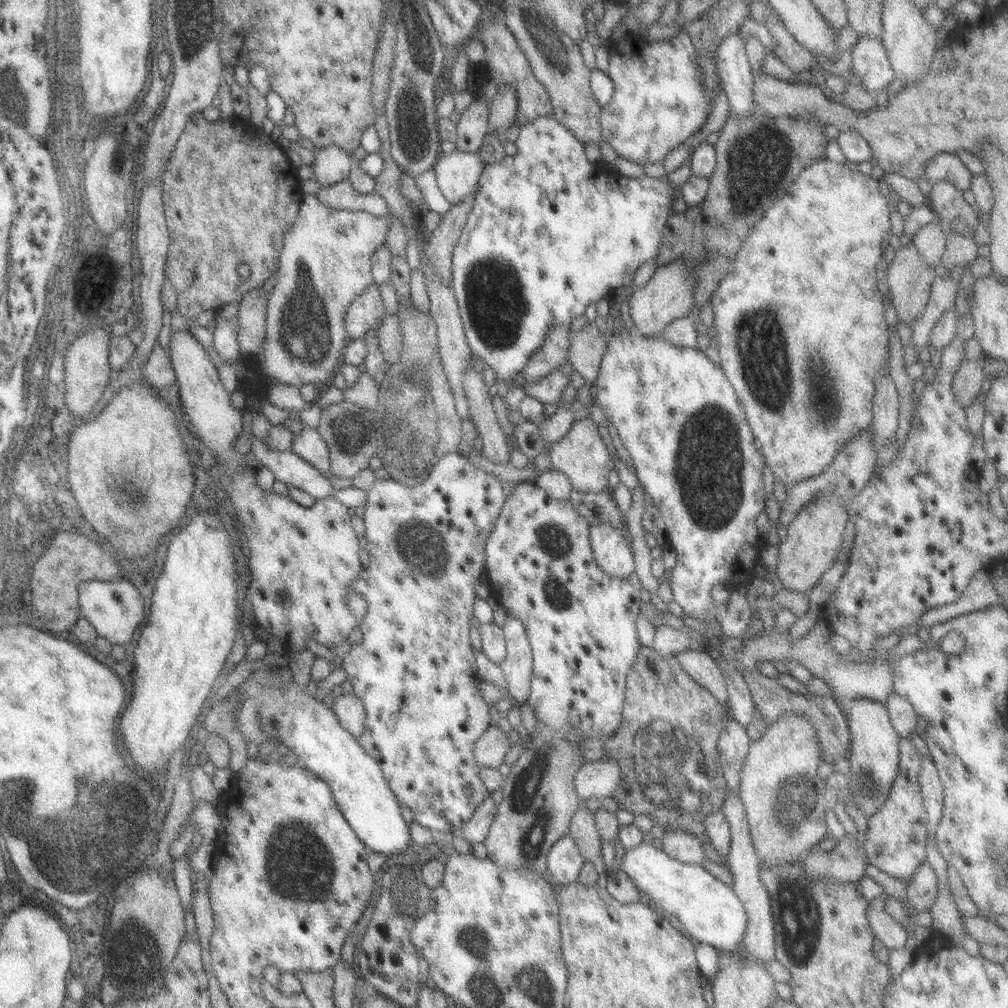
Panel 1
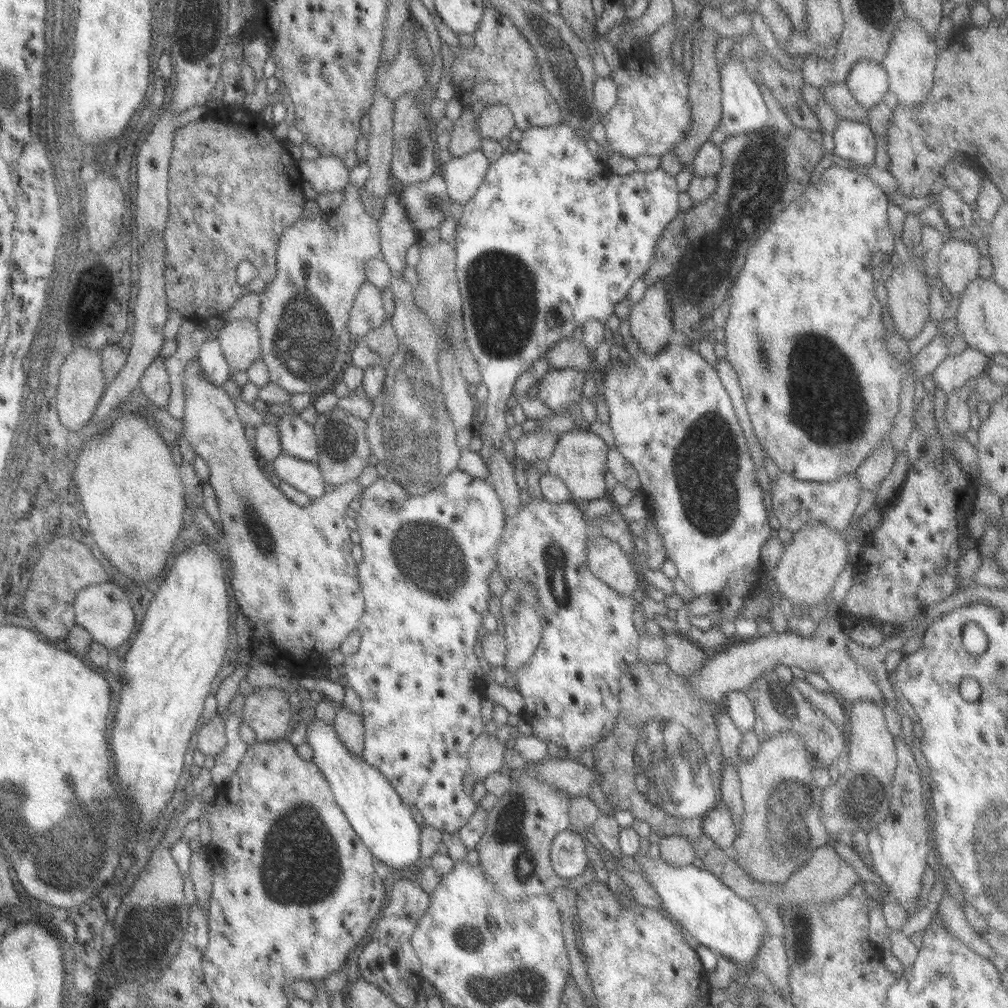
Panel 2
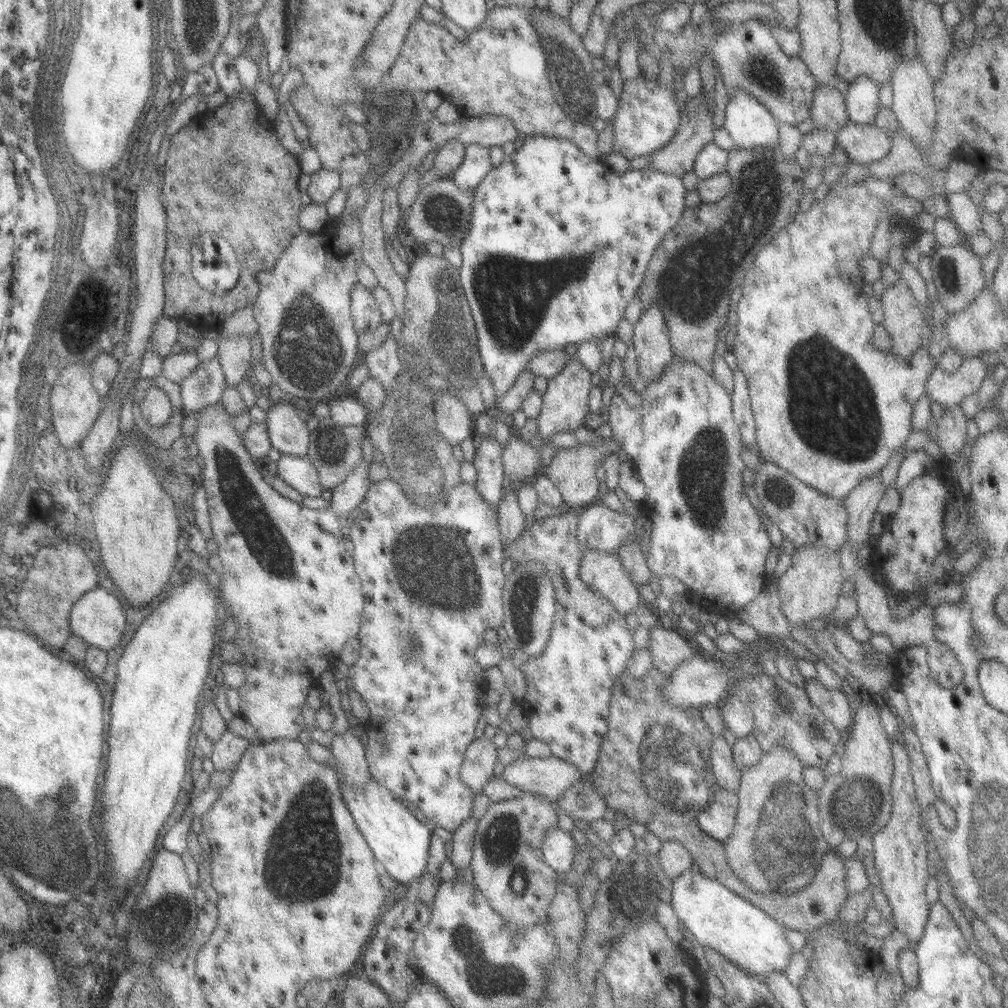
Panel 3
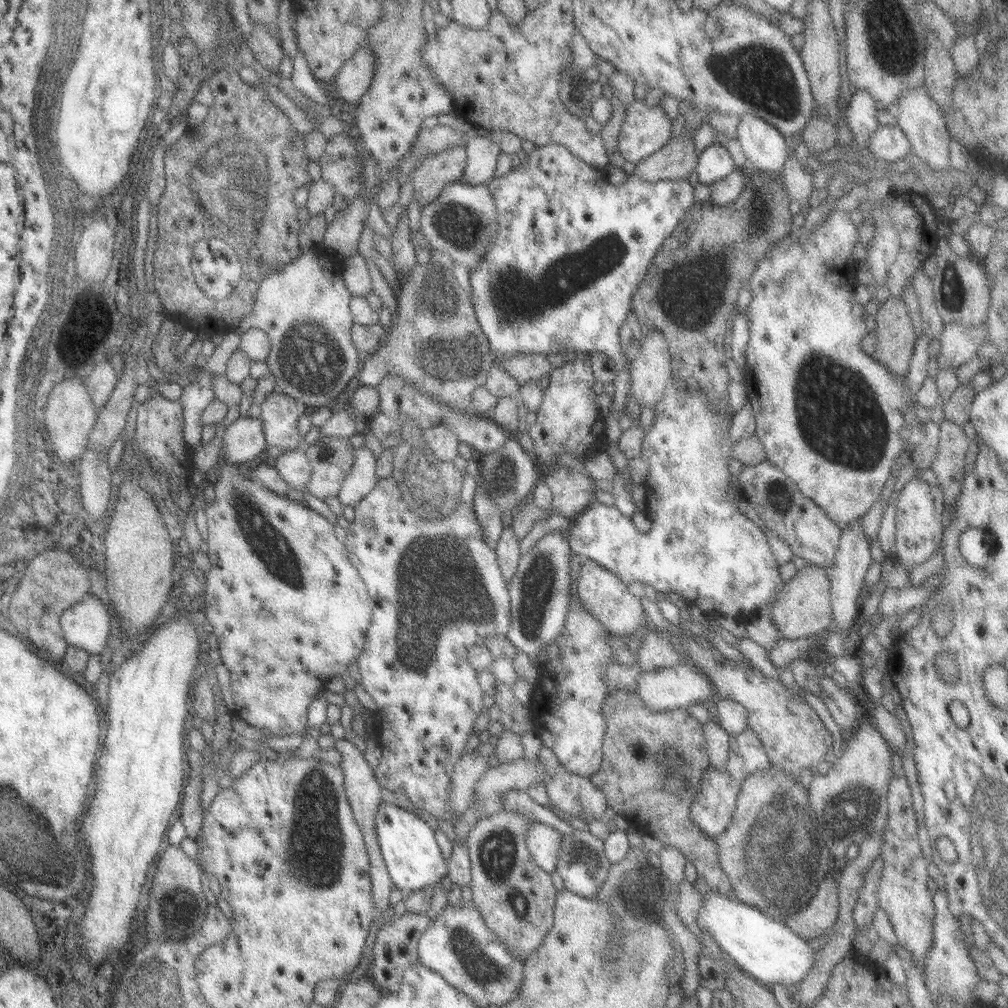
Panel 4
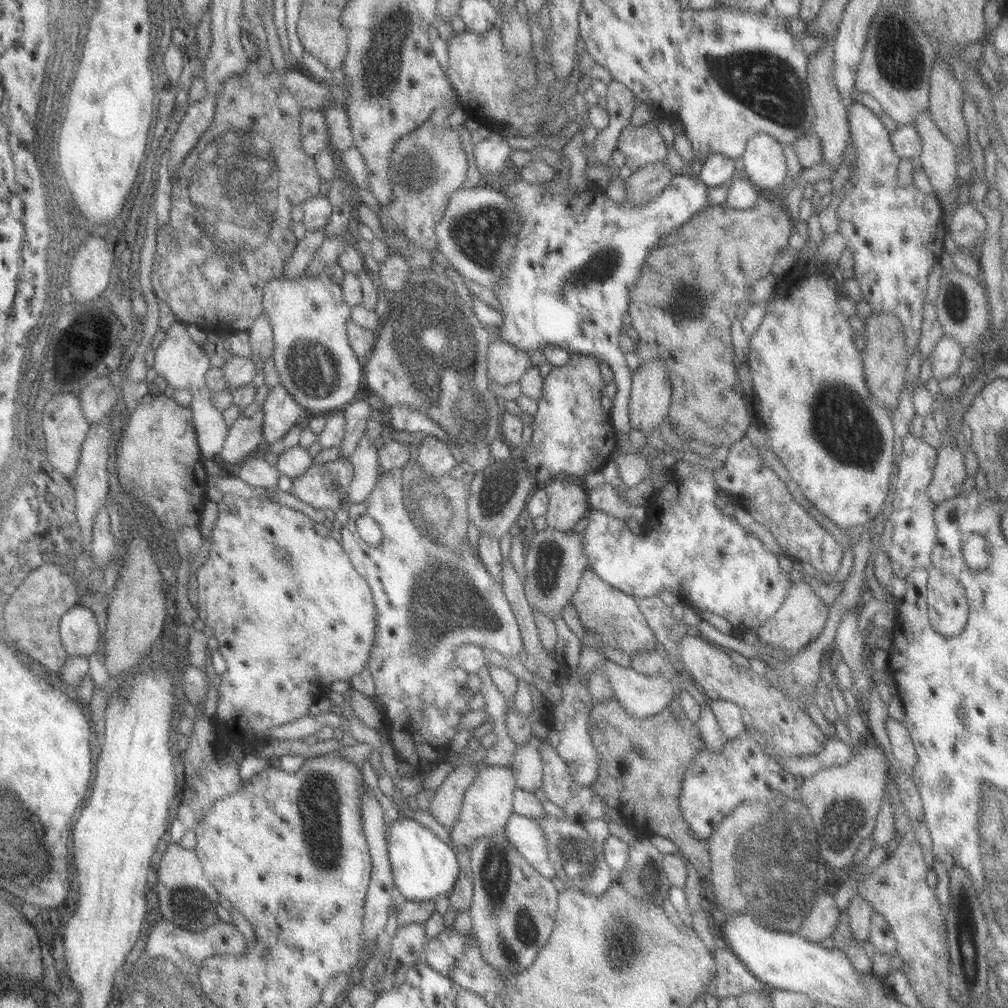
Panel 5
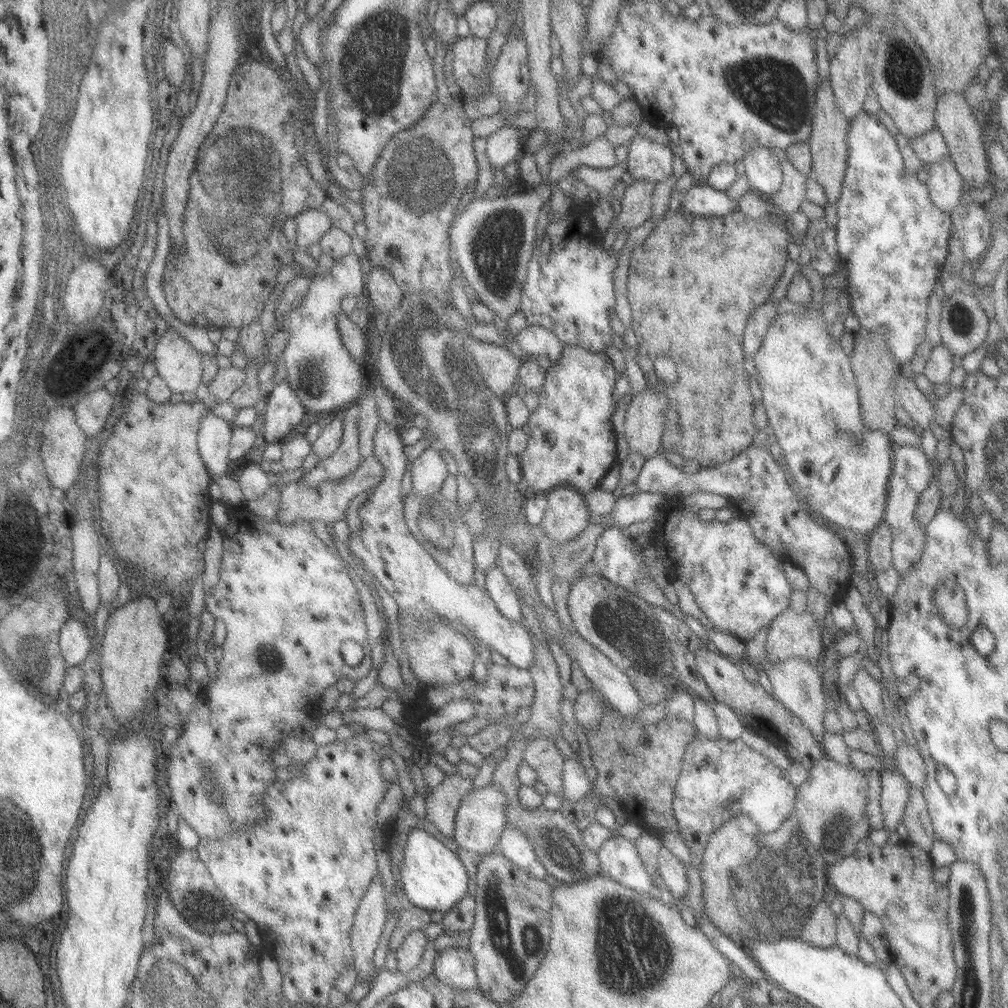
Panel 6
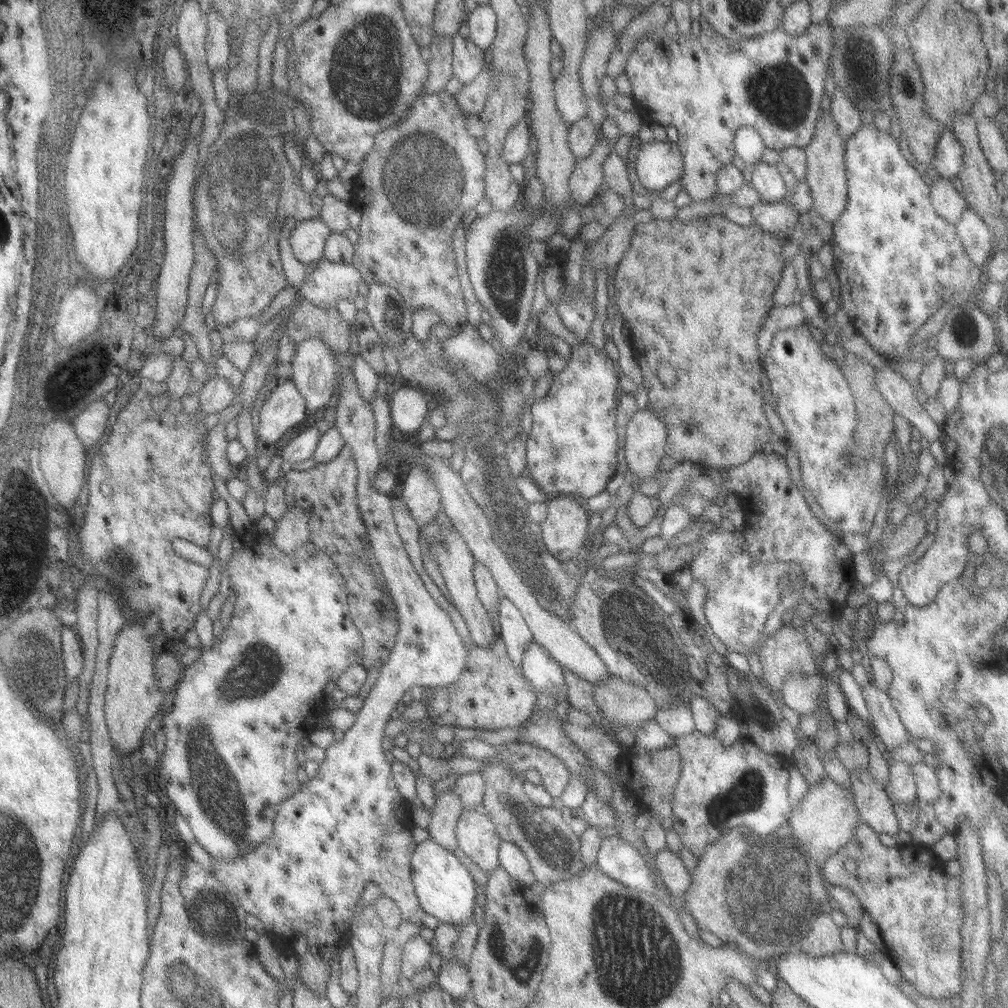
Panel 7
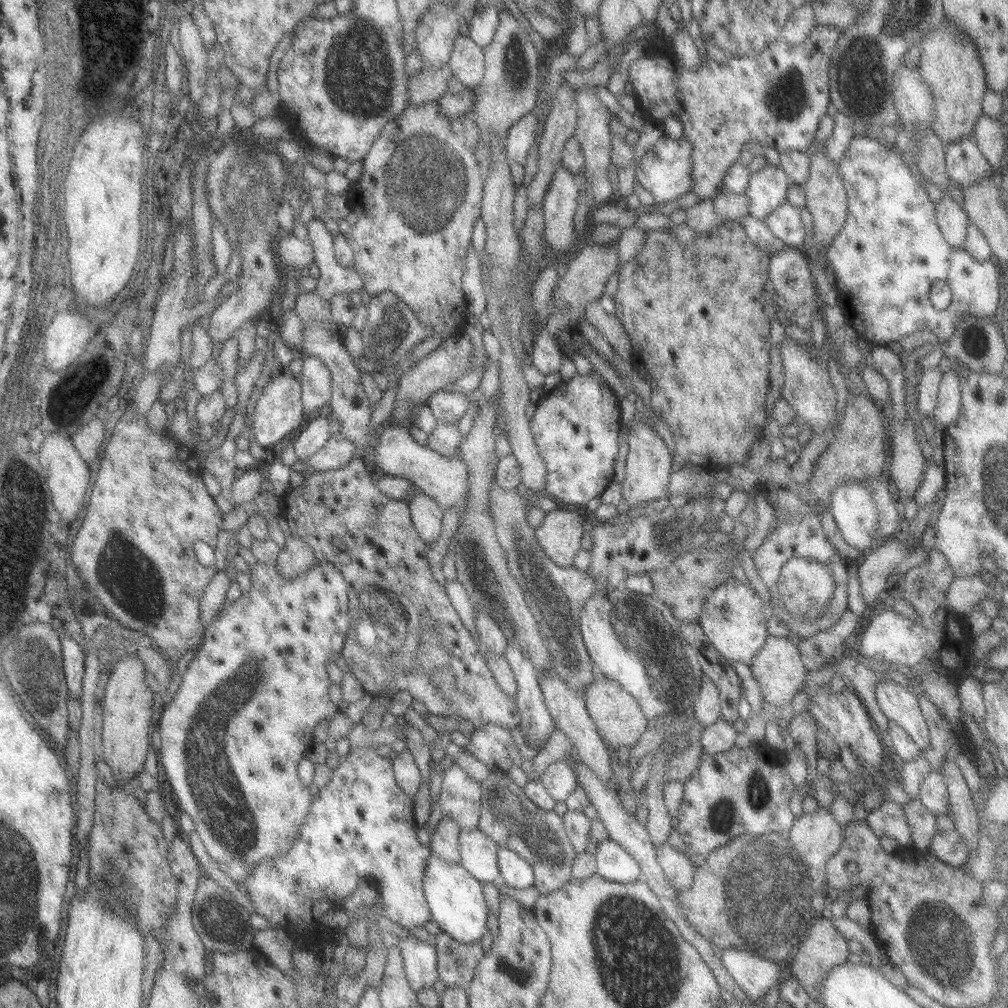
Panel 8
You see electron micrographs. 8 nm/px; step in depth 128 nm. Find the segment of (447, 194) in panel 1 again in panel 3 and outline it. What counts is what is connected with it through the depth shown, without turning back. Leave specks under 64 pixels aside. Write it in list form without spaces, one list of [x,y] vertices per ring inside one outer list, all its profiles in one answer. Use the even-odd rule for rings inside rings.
[[[479,144],[464,146],[461,164],[449,176],[460,192],[473,192],[479,181],[492,169],[488,147]]]

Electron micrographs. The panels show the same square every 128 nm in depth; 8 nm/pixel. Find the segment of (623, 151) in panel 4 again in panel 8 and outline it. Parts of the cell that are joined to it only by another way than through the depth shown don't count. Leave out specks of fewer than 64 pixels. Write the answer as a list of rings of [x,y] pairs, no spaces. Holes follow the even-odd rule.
[[[663,135],[649,147],[637,164],[633,164],[635,180],[639,182],[643,190],[651,195],[655,206],[675,202],[675,199],[689,193],[692,187],[690,173],[692,169],[690,163],[691,149],[691,143],[685,137],[671,139]]]

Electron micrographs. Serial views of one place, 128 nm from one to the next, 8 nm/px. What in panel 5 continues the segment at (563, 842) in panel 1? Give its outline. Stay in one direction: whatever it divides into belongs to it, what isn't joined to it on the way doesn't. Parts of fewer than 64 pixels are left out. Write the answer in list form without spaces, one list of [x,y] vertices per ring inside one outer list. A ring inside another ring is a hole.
[[[512,812],[503,829],[505,840],[518,856],[541,877],[551,881],[554,878],[554,871],[549,863],[540,826],[533,819]]]

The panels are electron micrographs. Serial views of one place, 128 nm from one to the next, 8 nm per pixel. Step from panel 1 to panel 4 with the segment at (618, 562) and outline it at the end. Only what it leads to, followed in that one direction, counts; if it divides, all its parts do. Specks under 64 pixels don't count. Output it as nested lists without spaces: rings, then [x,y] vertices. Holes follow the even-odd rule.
[[[583,557],[579,561],[579,570],[577,570],[577,578],[575,578],[575,594],[584,609],[593,618],[596,618],[601,626],[604,626],[604,630],[607,630],[610,636],[631,636],[638,626],[648,623],[641,603],[639,603],[640,599],[629,593],[626,585],[614,574],[587,558]]]

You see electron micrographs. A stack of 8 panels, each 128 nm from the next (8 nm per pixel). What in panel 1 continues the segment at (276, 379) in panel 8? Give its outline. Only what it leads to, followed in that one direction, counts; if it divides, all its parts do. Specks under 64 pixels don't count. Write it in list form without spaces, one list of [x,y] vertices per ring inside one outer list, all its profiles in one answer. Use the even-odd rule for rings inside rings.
[[[304,427],[297,434],[293,434],[291,451],[319,474],[329,478],[329,454],[326,444],[313,427]]]

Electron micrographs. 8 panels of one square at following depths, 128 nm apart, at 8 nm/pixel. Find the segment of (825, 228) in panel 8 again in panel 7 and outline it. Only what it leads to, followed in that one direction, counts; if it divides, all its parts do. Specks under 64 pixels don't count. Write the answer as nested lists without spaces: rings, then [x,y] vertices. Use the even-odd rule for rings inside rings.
[[[820,109],[820,116],[816,120],[813,136],[809,144],[803,148],[806,156],[806,171],[803,180],[808,186],[813,201],[810,210],[816,212],[821,220],[825,220],[829,224],[832,224],[843,213],[846,204],[843,145],[832,116],[830,113],[822,113]]]

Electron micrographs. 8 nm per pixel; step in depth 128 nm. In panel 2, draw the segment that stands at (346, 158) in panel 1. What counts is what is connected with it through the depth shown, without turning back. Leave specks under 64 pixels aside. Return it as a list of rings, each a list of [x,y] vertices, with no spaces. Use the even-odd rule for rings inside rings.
[[[335,154],[320,156],[315,160],[297,161],[302,179],[317,195],[341,191],[347,185],[349,169]]]

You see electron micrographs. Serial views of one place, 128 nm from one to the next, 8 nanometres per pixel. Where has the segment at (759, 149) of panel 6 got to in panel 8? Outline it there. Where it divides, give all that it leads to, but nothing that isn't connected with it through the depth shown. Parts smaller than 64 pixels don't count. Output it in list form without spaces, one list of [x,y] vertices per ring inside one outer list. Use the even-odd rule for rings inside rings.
[[[766,164],[765,167],[750,173],[744,190],[747,197],[746,214],[763,221],[786,201],[785,192],[790,184],[790,178],[778,166]]]

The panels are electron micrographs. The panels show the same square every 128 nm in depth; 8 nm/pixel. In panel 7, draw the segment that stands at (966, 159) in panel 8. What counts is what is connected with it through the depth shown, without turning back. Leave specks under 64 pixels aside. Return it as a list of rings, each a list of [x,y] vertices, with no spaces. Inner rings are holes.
[[[943,130],[934,148],[930,166],[943,178],[952,179],[959,174],[962,165],[962,148],[951,131]]]

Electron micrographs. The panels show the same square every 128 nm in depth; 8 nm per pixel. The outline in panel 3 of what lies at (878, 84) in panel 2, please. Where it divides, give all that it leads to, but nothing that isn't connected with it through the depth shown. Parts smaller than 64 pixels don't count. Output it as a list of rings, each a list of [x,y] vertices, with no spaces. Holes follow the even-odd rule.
[[[858,76],[849,82],[844,95],[844,107],[848,122],[855,124],[874,124],[874,116],[879,103],[879,86],[866,76]]]

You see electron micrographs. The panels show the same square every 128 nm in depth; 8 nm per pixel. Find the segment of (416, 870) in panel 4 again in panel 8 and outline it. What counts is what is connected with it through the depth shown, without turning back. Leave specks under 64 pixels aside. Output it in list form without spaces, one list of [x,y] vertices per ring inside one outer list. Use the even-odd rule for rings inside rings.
[[[430,854],[425,860],[425,871],[421,877],[423,898],[427,904],[430,920],[437,923],[441,933],[461,945],[477,943],[487,934],[487,904],[483,897],[481,884],[473,879],[459,864],[445,863]]]

